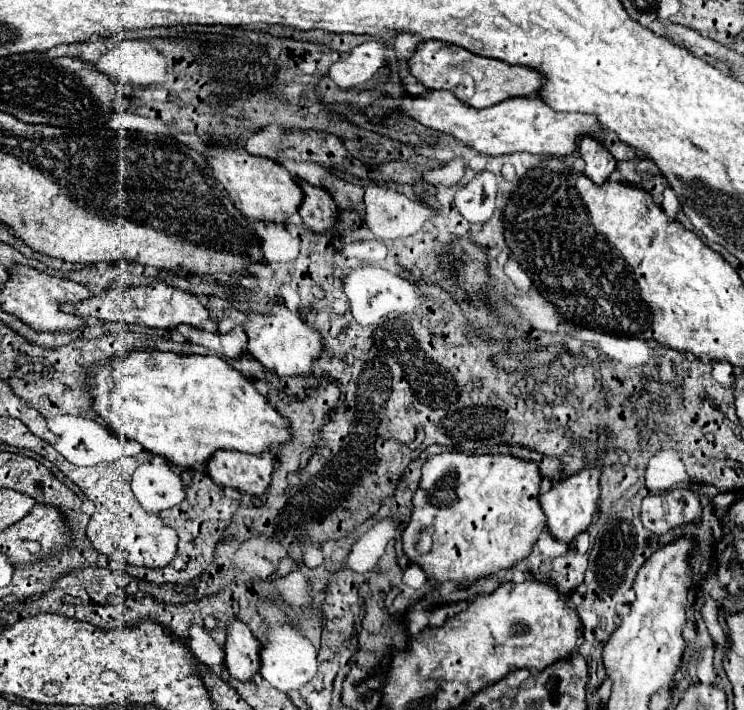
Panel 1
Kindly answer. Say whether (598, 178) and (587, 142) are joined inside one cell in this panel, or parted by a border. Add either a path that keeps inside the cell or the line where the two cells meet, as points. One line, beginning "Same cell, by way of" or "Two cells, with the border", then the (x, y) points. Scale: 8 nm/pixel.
Same cell, by way of (593, 171), (592, 154)

